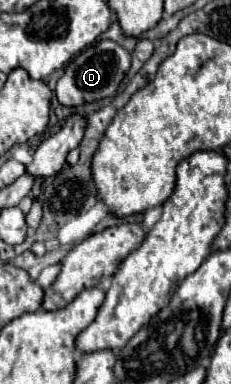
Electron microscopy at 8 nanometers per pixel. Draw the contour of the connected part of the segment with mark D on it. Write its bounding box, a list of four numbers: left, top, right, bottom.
[56,40,130,106]

